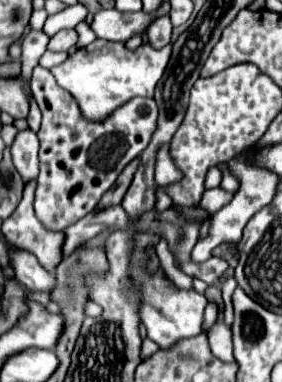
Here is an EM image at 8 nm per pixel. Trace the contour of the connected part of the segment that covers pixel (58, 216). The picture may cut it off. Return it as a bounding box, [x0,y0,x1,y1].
[30,66,158,232]

